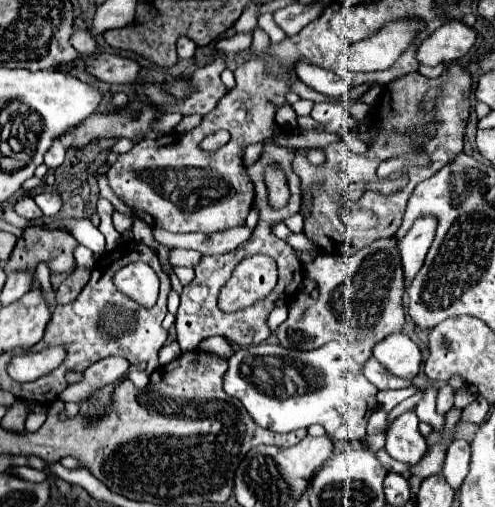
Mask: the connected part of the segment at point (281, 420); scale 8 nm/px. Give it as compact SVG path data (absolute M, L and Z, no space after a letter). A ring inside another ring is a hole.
M329 342L311 352L257 344L237 350L229 358L223 390L237 396L251 418L273 432L291 432L321 424L333 440L363 440L365 426L377 408L377 388L363 376L363 368L339 346Z

